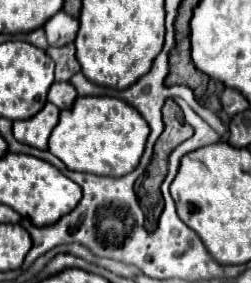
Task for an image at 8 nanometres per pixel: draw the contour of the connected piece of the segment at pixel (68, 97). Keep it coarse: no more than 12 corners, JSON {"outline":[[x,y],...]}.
{"outline":[[55,82],[49,102],[59,110],[71,108],[77,90],[71,82]]}

